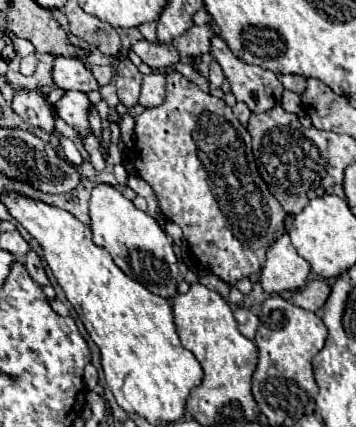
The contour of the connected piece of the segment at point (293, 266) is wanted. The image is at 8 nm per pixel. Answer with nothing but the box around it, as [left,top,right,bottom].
[259,233,311,293]

